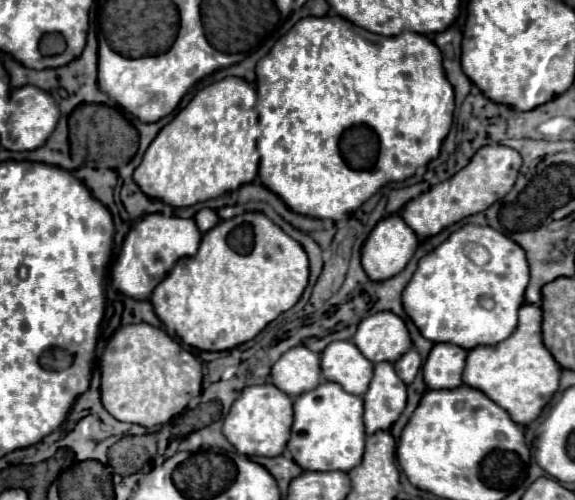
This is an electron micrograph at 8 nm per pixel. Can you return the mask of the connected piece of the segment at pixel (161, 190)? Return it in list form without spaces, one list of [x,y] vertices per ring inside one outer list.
[[[226,77],[222,81],[216,81],[204,89],[200,89],[188,107],[184,107],[162,131],[156,135],[156,139],[146,149],[142,163],[134,171],[134,181],[138,187],[154,199],[164,201],[172,207],[188,207],[198,201],[206,201],[212,197],[218,197],[226,191],[234,191],[240,185],[246,185],[254,179],[258,173],[258,149],[256,141],[250,139],[250,115],[256,105],[256,91],[240,77]]]

